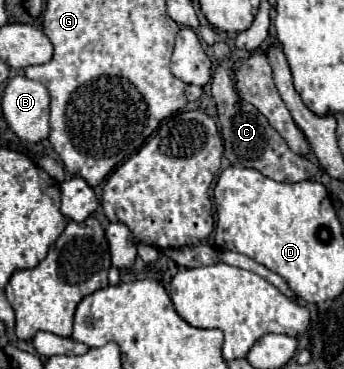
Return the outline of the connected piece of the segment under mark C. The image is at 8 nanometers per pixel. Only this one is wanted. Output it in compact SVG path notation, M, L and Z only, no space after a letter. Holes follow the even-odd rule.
M217 67L215 73L213 73L211 93L213 93L215 103L217 103L217 119L221 123L221 137L223 137L225 157L229 159L231 165L257 169L259 173L263 173L265 177L271 177L273 181L297 183L297 181L313 179L313 175L319 171L319 167L315 167L307 157L303 157L299 153L293 153L289 149L287 141L269 125L269 121L253 105L245 103L235 93L233 81L223 67ZM301 169L303 169L303 173L301 173Z

